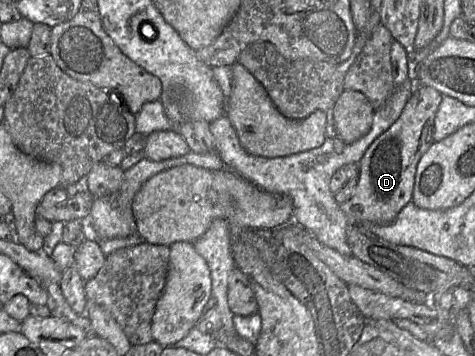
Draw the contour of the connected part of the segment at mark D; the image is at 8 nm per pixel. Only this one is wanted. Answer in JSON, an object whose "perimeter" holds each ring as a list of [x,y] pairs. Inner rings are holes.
{"perimeter":[[[419,86],[408,98],[399,118],[368,147],[359,161],[359,180],[353,196],[339,204],[350,223],[387,224],[395,220],[401,209],[411,202],[416,168],[423,154],[434,143],[435,115],[442,100],[442,94],[430,86]]]}

